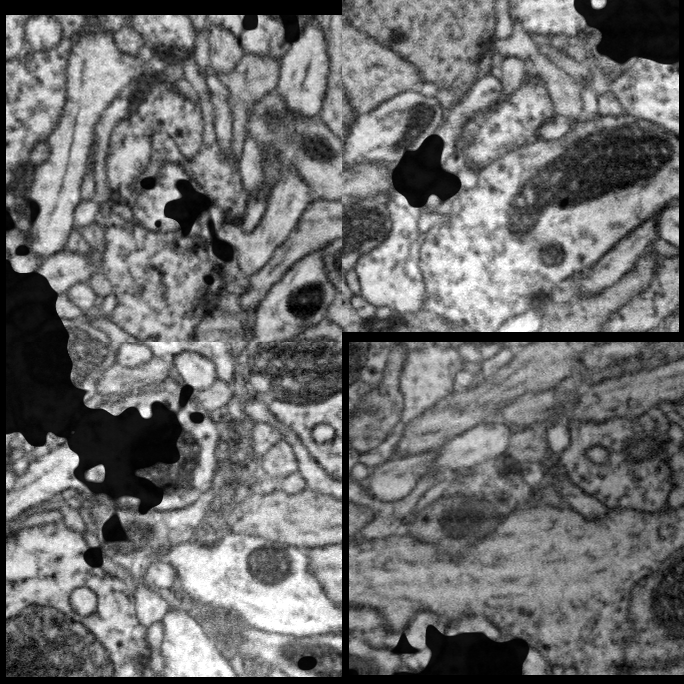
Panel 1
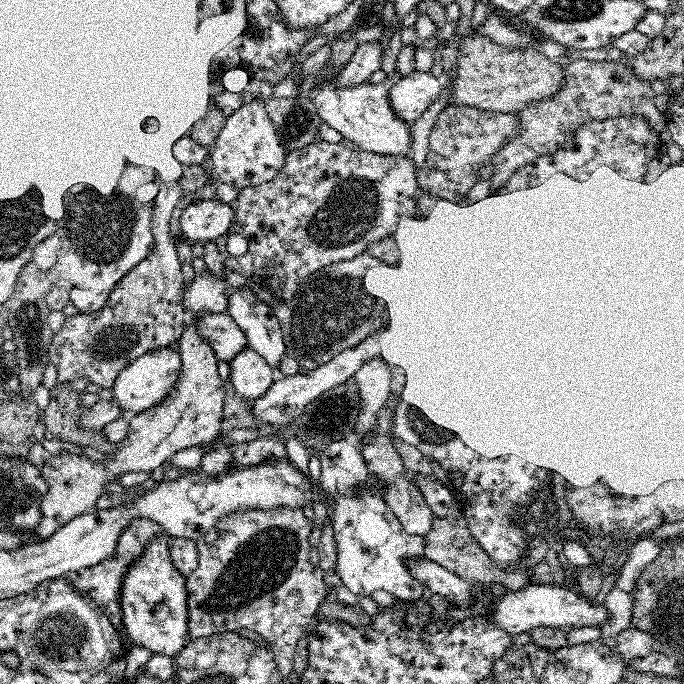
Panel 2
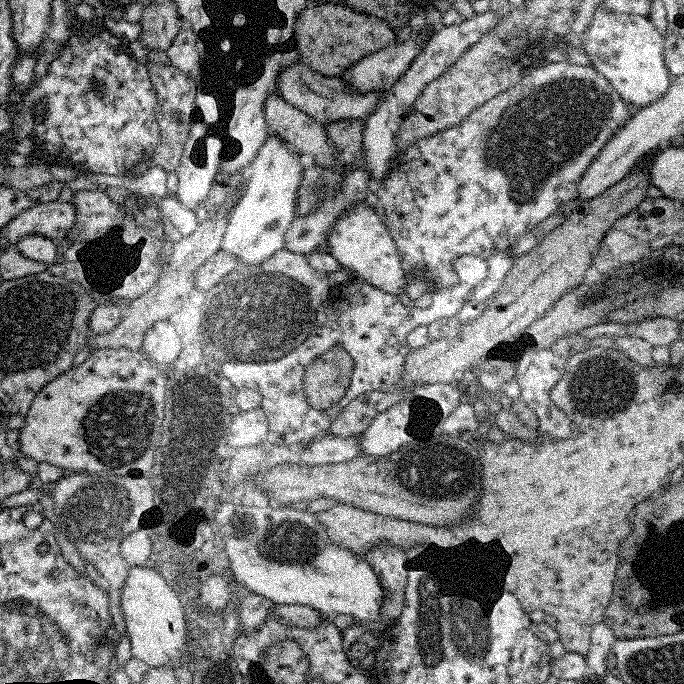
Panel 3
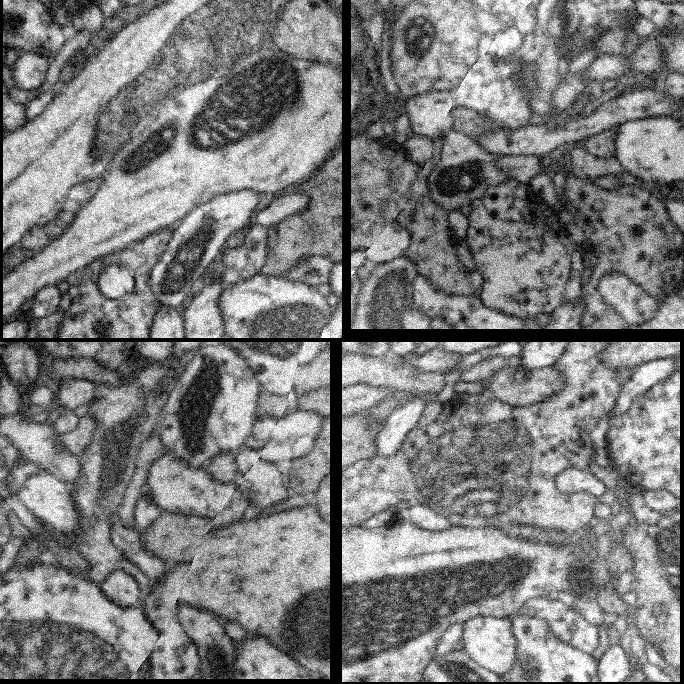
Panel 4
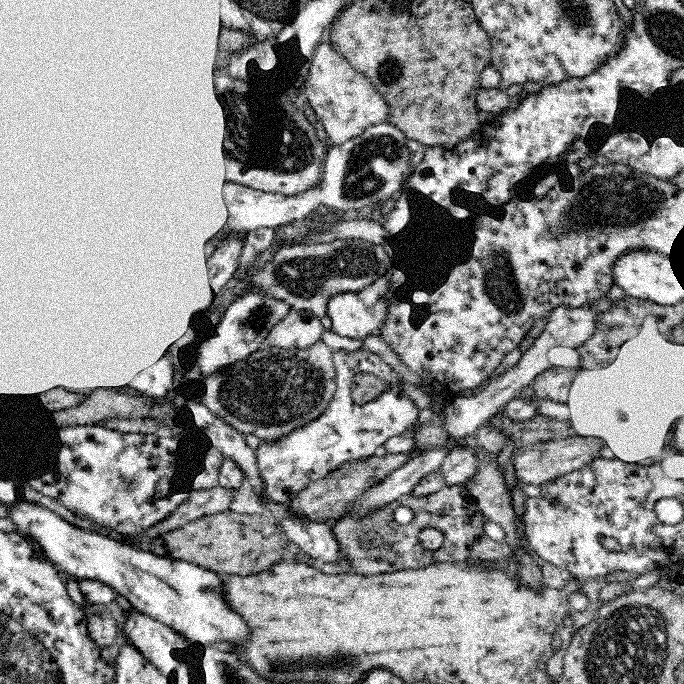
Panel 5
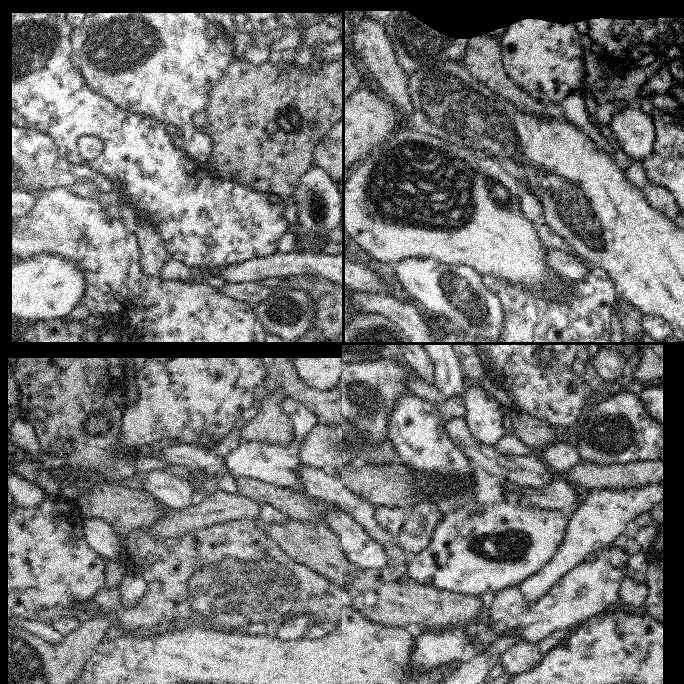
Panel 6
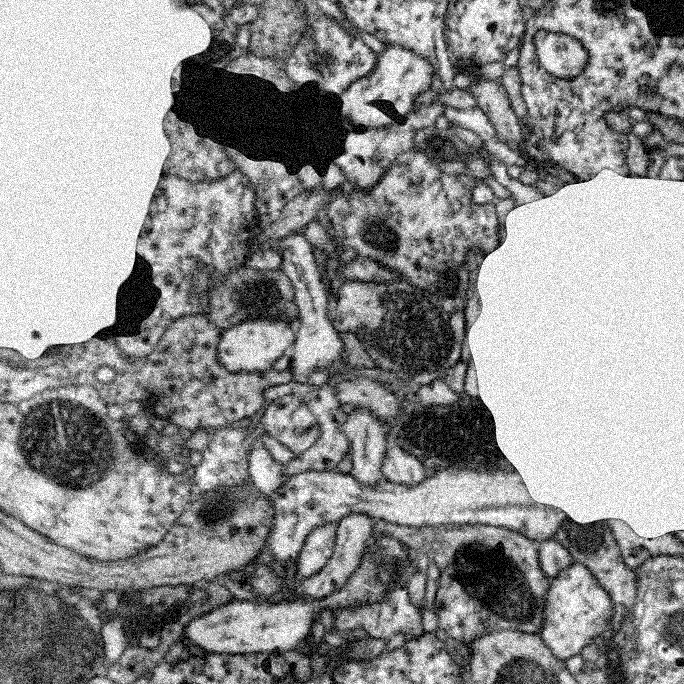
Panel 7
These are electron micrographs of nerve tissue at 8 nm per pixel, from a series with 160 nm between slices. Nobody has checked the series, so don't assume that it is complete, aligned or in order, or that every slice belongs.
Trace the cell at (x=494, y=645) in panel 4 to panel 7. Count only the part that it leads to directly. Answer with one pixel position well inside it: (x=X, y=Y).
(x=318, y=546)

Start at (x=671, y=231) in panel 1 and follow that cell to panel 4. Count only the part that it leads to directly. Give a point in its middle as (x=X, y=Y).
(x=658, y=150)

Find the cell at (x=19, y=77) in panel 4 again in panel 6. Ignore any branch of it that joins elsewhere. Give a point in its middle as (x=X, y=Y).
(x=634, y=131)

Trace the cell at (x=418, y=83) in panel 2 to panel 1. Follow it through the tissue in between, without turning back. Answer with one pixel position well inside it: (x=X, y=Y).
(x=301, y=300)

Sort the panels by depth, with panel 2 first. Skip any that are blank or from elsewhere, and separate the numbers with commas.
2, 7, 3, 1, 5, 6, 4

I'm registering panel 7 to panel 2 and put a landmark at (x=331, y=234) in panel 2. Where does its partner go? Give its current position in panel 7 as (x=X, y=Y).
(x=388, y=246)

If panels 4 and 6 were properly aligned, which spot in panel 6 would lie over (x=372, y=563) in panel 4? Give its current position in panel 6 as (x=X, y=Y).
(x=338, y=682)

